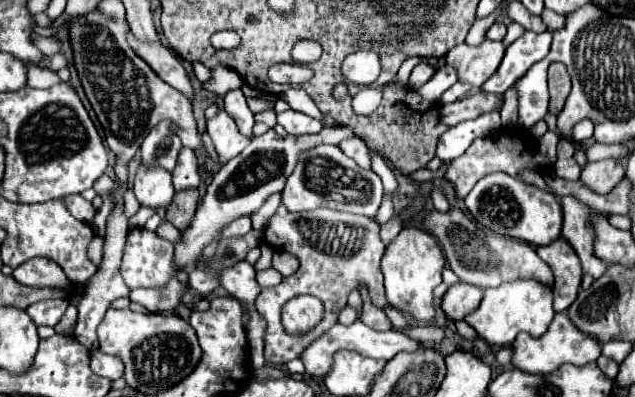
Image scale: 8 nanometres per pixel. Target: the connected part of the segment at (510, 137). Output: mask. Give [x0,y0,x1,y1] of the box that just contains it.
[444,127,550,199]

